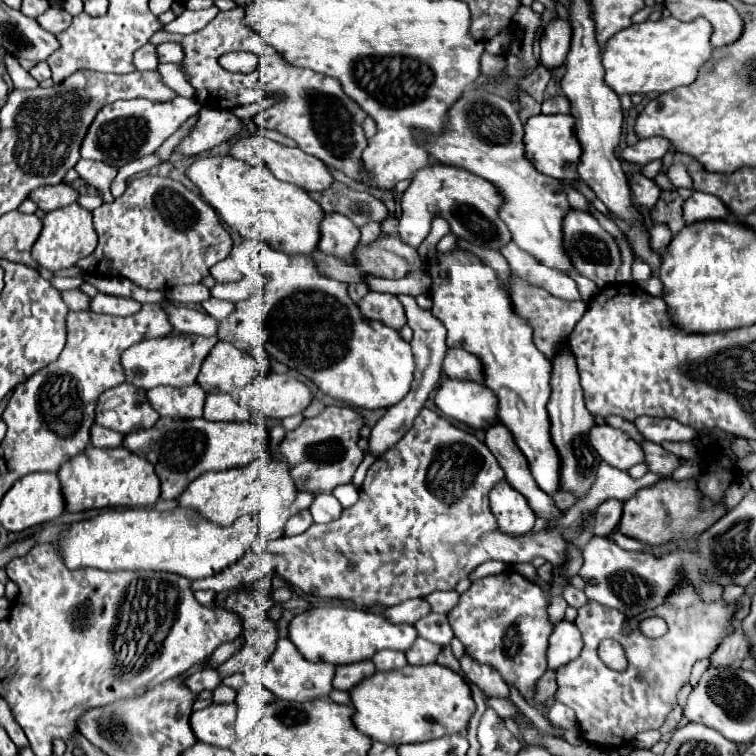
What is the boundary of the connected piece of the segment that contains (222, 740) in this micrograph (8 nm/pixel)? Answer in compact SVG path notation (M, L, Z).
M212 702L208 708L192 712L192 730L200 742L208 742L212 746L230 748L236 740L234 722L236 722L236 704L216 704Z

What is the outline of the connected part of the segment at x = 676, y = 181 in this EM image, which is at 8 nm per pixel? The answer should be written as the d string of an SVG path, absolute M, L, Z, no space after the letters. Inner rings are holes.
M676 161L668 168L667 176L675 187L694 191L692 179L681 161Z

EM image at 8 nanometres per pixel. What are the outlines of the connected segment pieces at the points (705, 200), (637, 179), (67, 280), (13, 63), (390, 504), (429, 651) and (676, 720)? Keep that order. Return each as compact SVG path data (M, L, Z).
M694 192L684 202L684 220L686 224L700 222L700 220L728 220L732 216L730 208L716 196Z
M636 172L630 178L630 188L634 192L634 200L638 206L644 206L646 210L654 210L658 198L662 194L662 190L658 188L658 184L654 180L648 180L640 172Z
M56 276L50 280L50 283L59 291L77 289L83 284L83 279L79 277Z
M6 56L4 62L6 62L8 74L10 74L16 90L28 90L28 88L36 88L38 86L38 82L26 70L22 70L22 66L18 64L18 60L14 56Z
M422 408L422 412L416 416L412 428L392 448L388 448L382 456L378 456L376 462L370 466L370 470L366 474L366 480L360 486L360 498L354 506L346 508L342 512L342 516L334 522L312 524L306 532L302 532L298 536L292 536L292 538L282 536L282 538L278 538L270 544L270 552L274 556L276 572L284 580L288 580L290 584L294 584L296 588L300 588L306 594L314 594L314 596L322 596L322 598L344 598L344 600L350 600L358 606L396 606L396 604L400 604L404 600L410 600L410 598L426 598L428 594L432 594L436 590L454 590L458 580L466 578L476 566L480 566L488 560L518 564L518 562L532 562L532 558L538 554L538 556L546 558L552 564L560 564L564 560L564 538L562 538L562 532L558 528L544 528L544 530L538 532L538 538L536 538L534 532L528 532L524 536L512 536L512 534L506 534L506 532L498 530L496 518L492 516L490 506L488 506L488 494L490 494L492 486L500 480L504 480L504 472L502 472L498 460L492 456L492 452L488 450L488 446L484 442L480 442L474 434L452 426L442 416L438 416L436 412L432 412L428 408Z
M416 638L412 648L406 652L406 658L408 658L408 664L420 666L420 664L436 662L438 654L440 654L440 646L432 644L432 642L424 640L424 638Z
M676 706L676 708L668 714L668 718L666 718L666 722L662 724L660 732L662 732L662 734L668 734L668 732L676 730L678 724L680 724L680 720L682 720L682 710L680 710L680 706Z

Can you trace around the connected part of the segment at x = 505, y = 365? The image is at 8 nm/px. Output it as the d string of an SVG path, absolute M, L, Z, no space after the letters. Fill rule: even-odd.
M452 250L438 254L436 264L430 266L426 274L432 278L432 314L446 326L448 346L464 348L480 358L484 366L484 386L498 398L498 418L508 426L526 456L538 488L546 494L558 492L560 458L550 440L550 418L546 412L550 398L550 362L534 346L530 324L516 314L496 270L480 262L472 252ZM478 278L482 278L482 284L476 284Z

